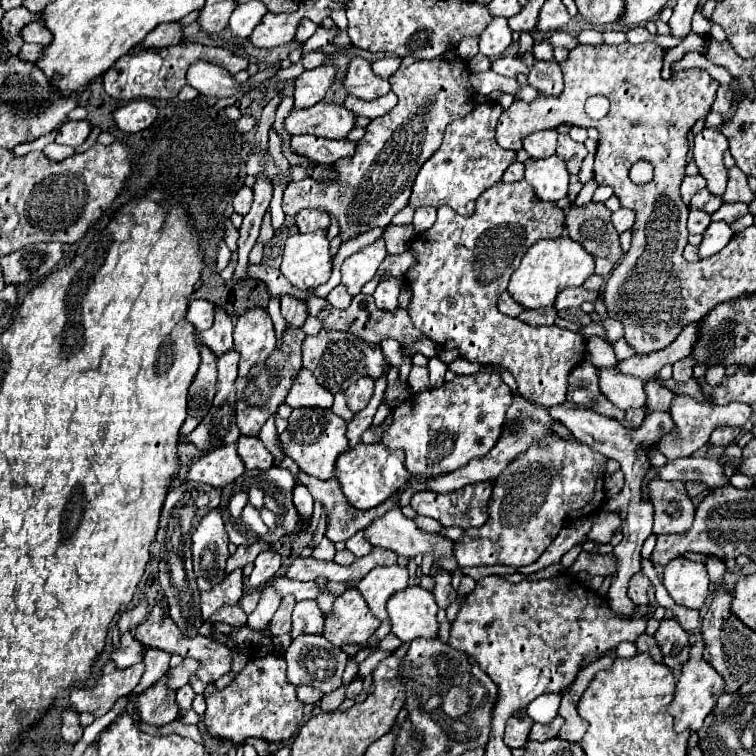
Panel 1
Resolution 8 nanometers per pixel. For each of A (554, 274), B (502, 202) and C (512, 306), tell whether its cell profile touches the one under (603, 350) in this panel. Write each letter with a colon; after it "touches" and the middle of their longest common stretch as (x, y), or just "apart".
A: apart
B: touches (585, 349)
C: apart

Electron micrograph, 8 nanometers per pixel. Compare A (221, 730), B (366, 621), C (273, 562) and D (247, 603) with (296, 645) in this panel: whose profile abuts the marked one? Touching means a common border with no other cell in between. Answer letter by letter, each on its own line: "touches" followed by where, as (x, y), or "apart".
A: touches (285, 673)
B: touches (330, 641)
C: apart
D: apart

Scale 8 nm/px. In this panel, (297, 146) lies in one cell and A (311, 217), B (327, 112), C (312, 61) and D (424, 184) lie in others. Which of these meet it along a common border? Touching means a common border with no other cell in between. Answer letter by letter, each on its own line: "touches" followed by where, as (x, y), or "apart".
A: apart
B: touches (318, 136)
C: apart
D: apart

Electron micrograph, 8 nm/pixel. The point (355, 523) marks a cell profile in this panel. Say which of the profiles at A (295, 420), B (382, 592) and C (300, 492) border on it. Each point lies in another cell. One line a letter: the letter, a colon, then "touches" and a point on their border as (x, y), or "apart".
A: touches (316, 477)
B: apart
C: touches (308, 490)

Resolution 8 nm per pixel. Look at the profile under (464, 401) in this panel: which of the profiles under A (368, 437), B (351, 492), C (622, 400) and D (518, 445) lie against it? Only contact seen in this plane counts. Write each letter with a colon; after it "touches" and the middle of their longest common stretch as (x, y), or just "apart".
A: touches (387, 426)
B: touches (403, 453)
C: apart
D: touches (474, 457)

